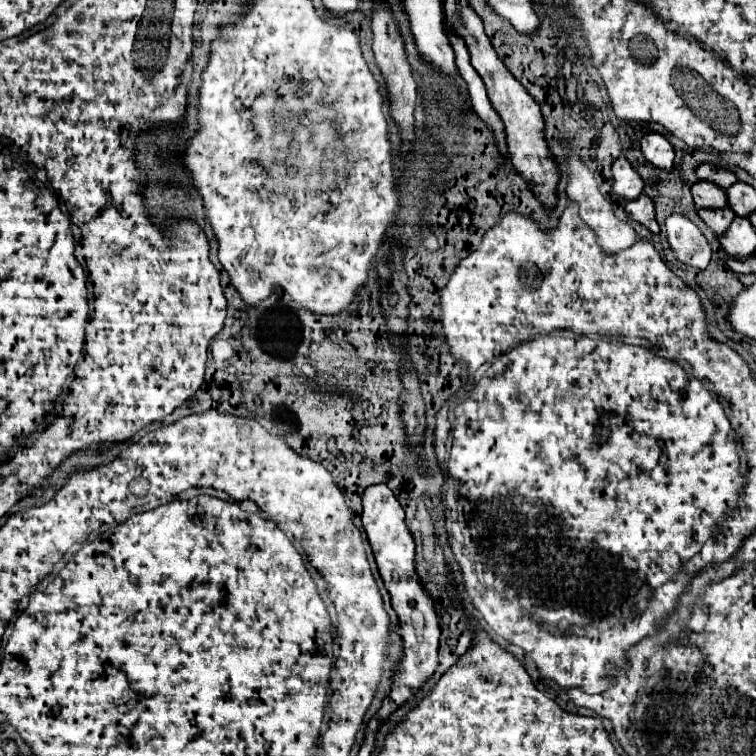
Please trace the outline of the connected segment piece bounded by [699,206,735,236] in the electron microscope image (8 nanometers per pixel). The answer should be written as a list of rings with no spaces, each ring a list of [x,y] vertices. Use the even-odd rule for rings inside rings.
[[[723,208],[723,210],[699,210],[699,216],[701,216],[701,220],[719,236],[719,234],[723,234],[727,228],[729,228],[729,224],[731,224],[731,220],[735,218],[735,214],[733,214],[733,210],[731,208]]]

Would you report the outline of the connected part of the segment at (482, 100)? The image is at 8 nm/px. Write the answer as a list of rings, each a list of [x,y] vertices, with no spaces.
[[[447,30],[447,38],[451,38],[451,46],[455,50],[455,62],[457,62],[457,70],[461,74],[461,78],[467,82],[469,86],[469,98],[471,98],[471,106],[473,112],[487,124],[487,128],[491,128],[493,136],[495,136],[495,144],[499,146],[499,154],[507,156],[507,144],[505,144],[505,130],[503,130],[503,122],[497,116],[497,112],[493,110],[487,92],[485,92],[485,84],[481,80],[481,76],[475,72],[475,68],[469,62],[469,50],[465,46],[465,42],[457,36],[451,34],[451,30]]]

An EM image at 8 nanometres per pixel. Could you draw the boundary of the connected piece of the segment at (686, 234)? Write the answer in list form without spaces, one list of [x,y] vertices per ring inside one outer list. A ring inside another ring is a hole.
[[[671,214],[665,218],[667,242],[675,252],[675,258],[683,264],[705,270],[711,262],[711,246],[703,232],[683,214]]]

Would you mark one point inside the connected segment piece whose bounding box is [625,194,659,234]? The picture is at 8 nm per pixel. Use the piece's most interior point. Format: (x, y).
(641, 210)

